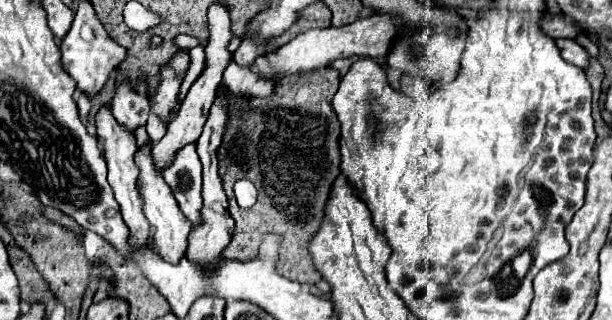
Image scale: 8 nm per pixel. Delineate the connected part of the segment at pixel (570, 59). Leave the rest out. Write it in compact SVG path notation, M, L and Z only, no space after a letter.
M555 39L555 45L557 45L561 57L563 57L567 63L573 63L573 65L577 65L577 67L581 67L581 69L587 67L589 55L585 53L585 49L583 49L579 43L575 43L573 39Z

